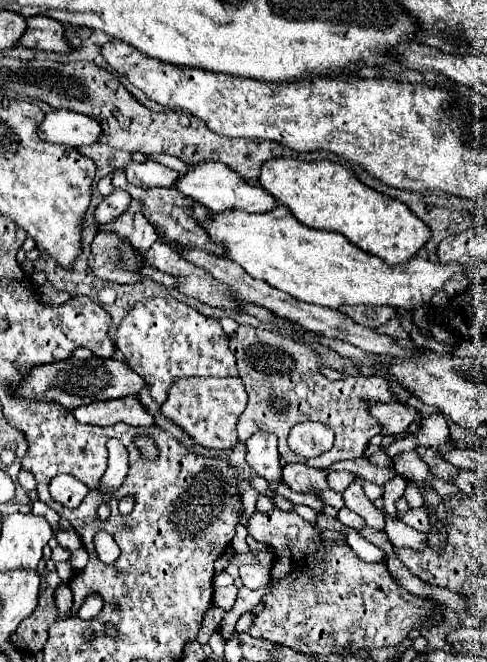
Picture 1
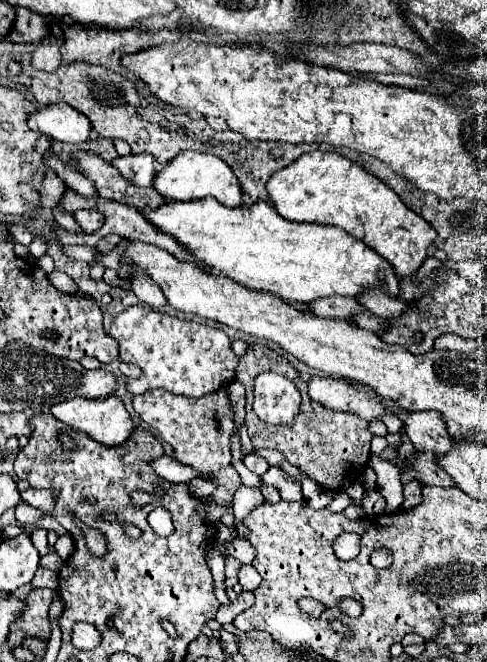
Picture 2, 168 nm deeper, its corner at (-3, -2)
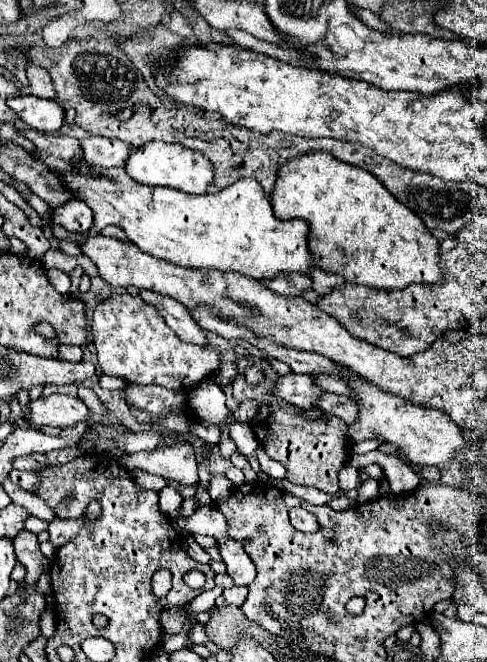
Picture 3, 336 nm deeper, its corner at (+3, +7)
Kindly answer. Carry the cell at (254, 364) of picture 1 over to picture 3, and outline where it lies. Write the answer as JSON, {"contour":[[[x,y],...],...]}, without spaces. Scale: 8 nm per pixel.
{"contour":[[[240,357],[236,361],[238,365],[238,379],[234,381],[232,389],[234,389],[234,397],[238,401],[244,399],[256,399],[260,401],[260,413],[250,421],[250,427],[256,435],[256,439],[260,441],[260,445],[264,447],[264,451],[280,461],[288,475],[286,479],[294,485],[304,485],[304,487],[314,487],[322,493],[328,495],[336,495],[338,493],[338,471],[346,465],[348,455],[350,455],[350,443],[346,439],[346,429],[348,425],[338,421],[338,417],[326,417],[326,421],[310,421],[300,417],[300,409],[296,409],[294,405],[286,405],[284,401],[274,401],[274,397],[270,397],[266,391],[270,391],[270,387],[266,389],[264,385],[250,385],[246,381],[246,367],[260,367],[264,373],[264,379],[278,379],[276,371],[264,361],[264,357]]]}

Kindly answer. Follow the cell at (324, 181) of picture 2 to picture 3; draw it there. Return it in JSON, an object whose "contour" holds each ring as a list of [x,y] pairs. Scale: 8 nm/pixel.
{"contour":[[[308,153],[286,163],[272,191],[272,207],[282,221],[304,219],[308,223],[314,265],[342,275],[346,283],[404,289],[412,283],[442,285],[444,281],[440,243],[422,219],[394,201],[372,173],[346,165],[330,153]]]}

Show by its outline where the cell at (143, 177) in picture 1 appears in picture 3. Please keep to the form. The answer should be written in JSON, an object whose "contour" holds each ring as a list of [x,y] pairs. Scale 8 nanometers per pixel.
{"contour":[[[106,137],[82,139],[80,147],[84,153],[84,161],[98,167],[122,167],[126,157],[132,153],[132,147],[128,143]]]}

